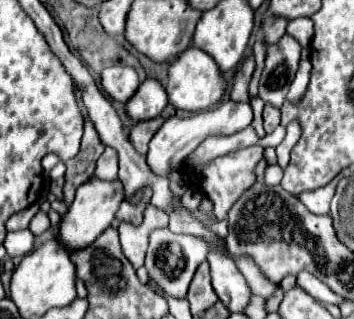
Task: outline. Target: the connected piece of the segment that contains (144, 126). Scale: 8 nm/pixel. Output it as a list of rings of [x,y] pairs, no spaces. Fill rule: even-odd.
[[[156,117],[156,119],[148,119],[148,121],[140,121],[132,127],[130,131],[130,141],[136,147],[138,153],[146,155],[148,153],[148,143],[152,139],[152,135],[160,129],[160,123],[164,123],[164,117]]]

